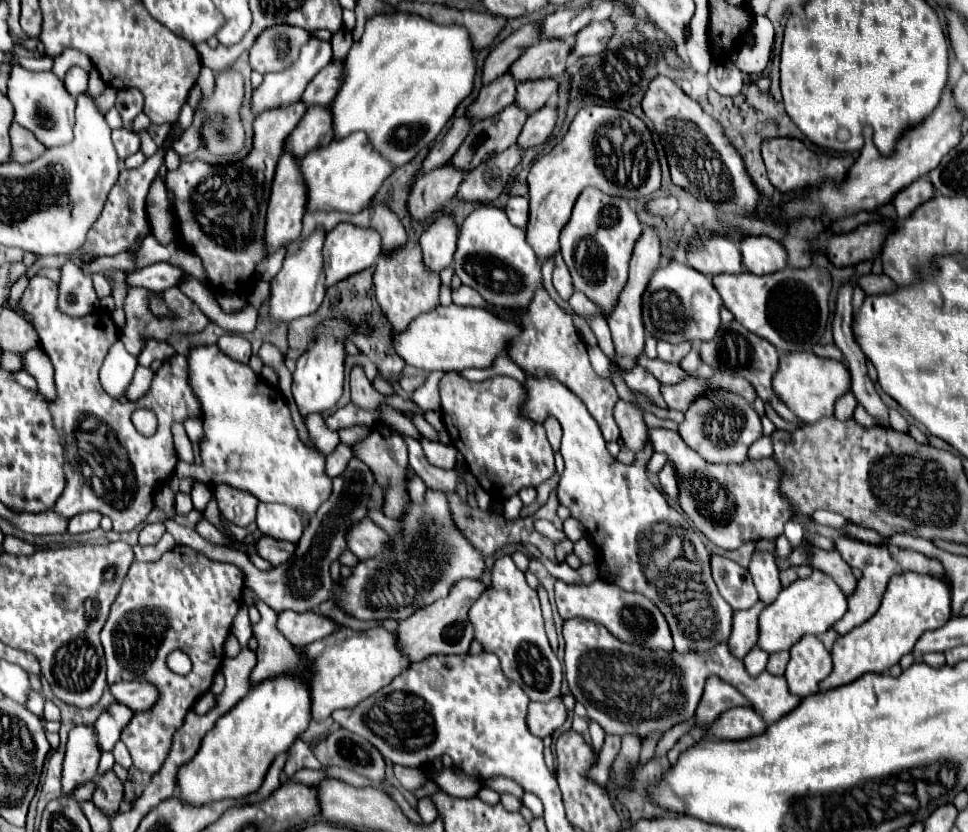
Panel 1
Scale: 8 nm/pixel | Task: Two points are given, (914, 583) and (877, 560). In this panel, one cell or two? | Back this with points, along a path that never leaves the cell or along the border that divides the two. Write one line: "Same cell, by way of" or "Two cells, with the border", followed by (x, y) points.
Two cells, with the border (869, 619), (879, 609), (889, 580), (894, 575), (906, 574), (911, 571), (949, 582)

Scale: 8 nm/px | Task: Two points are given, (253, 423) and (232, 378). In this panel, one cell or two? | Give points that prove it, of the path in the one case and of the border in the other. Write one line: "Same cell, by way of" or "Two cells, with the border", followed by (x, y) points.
Same cell, by way of (249, 413), (240, 381)

